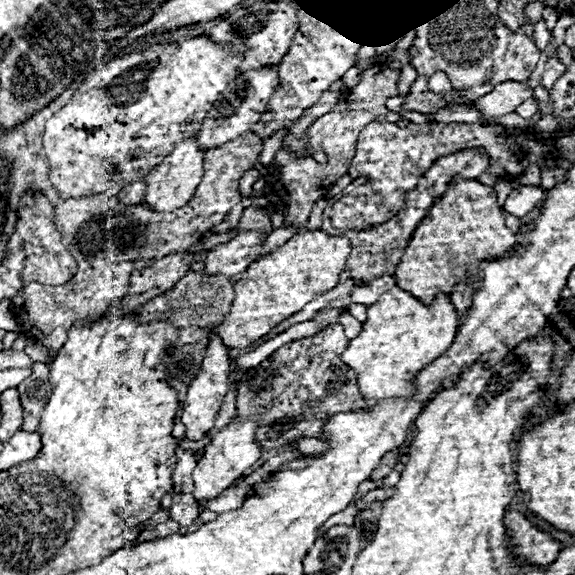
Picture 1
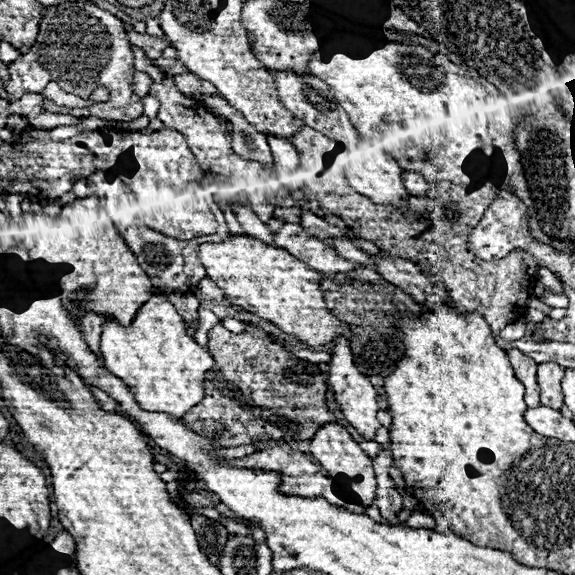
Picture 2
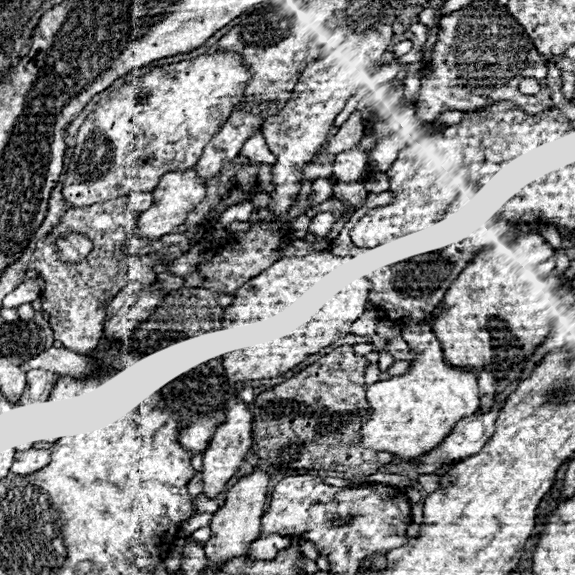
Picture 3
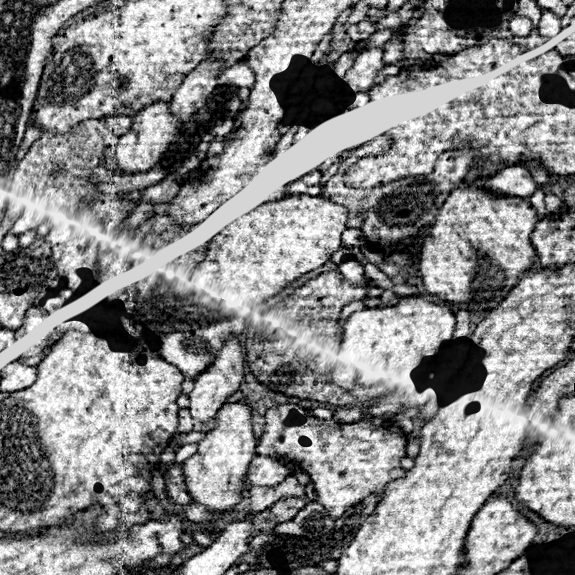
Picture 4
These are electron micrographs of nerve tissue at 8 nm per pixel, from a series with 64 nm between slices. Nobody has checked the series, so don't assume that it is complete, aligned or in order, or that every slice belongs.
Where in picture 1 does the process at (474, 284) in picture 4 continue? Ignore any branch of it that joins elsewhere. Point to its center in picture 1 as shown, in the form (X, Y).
(466, 227)

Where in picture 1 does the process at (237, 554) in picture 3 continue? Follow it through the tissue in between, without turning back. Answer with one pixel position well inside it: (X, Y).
(235, 450)

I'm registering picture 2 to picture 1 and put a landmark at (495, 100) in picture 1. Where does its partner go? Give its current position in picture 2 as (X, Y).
(49, 116)

